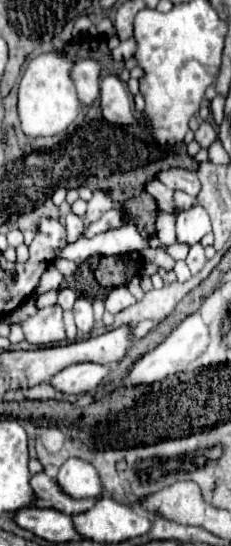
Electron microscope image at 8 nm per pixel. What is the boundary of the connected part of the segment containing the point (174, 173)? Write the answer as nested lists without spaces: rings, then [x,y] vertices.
[[[169,169],[157,175],[159,181],[163,181],[167,187],[171,189],[181,189],[191,197],[197,197],[197,193],[201,191],[201,183],[197,181],[197,175],[185,169]]]

